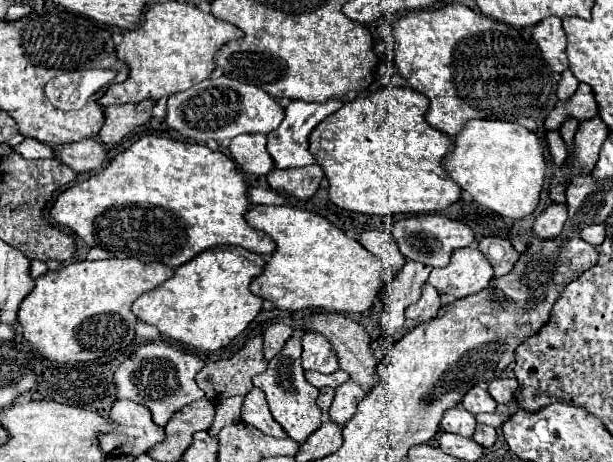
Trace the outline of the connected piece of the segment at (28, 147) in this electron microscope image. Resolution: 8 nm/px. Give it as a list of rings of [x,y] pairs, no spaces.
[[[25,139],[21,145],[19,145],[19,153],[25,157],[25,159],[45,159],[45,157],[53,157],[53,151],[39,143],[37,139]]]

